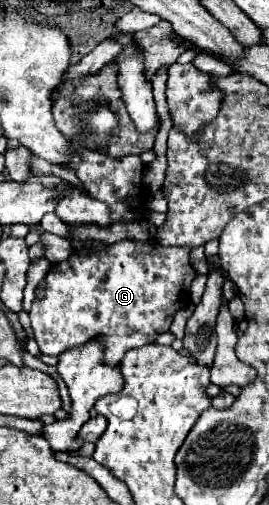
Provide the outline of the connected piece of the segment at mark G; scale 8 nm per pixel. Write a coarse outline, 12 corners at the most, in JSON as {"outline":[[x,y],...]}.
{"outline":[[123,240],[53,264],[31,324],[43,354],[103,362],[189,304],[189,246]]}

